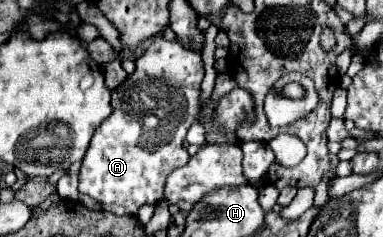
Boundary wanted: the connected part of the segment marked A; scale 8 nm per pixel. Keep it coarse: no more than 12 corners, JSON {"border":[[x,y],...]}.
{"border":[[154,37],[80,167],[102,211],[158,203],[190,155],[202,55]]}

